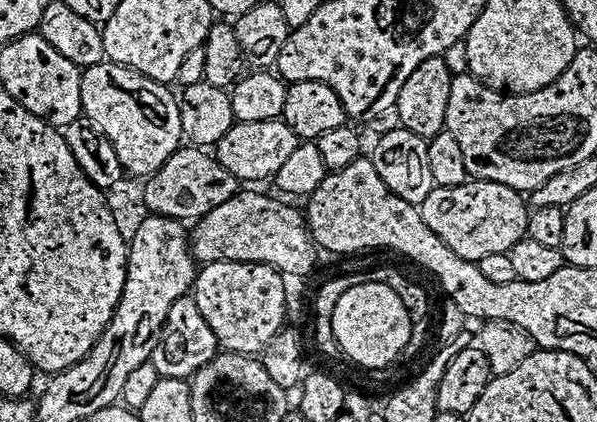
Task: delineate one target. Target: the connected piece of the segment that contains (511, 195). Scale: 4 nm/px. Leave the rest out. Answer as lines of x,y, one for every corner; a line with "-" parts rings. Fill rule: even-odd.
471,178
465,183
451,187
436,185
430,190
428,197
424,197
420,210
424,217
424,225
428,225
428,229
432,229
432,233
436,233
436,237
440,237
440,241
444,241
444,245
448,245
452,253
456,253
456,257
464,257
469,263
477,263
480,257
488,257
492,253
508,253
512,245
516,245
516,241
527,238
528,203
526,207
522,199
525,199
523,192
508,185

